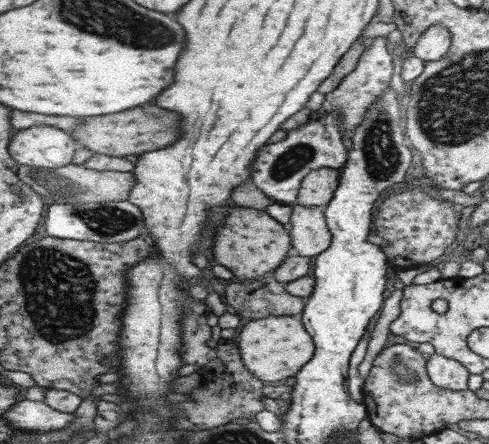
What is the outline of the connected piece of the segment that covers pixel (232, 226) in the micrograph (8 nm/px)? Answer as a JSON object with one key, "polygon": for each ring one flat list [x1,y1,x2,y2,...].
{"polygon":[[234,208,228,216,228,222,220,228,216,238,216,258,220,264,228,266,240,280,258,281,268,275,274,275,288,260,288,254,294,247,294,236,286,230,282,222,272,218,262,210]]}

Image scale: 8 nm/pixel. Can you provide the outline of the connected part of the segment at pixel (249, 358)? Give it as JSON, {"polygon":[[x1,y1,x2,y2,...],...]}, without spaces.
{"polygon":[[270,316,252,320,241,330,240,342,243,359,250,372,262,378,267,384,279,384,296,373,310,360,314,352,312,336,308,334,302,320,296,316]]}

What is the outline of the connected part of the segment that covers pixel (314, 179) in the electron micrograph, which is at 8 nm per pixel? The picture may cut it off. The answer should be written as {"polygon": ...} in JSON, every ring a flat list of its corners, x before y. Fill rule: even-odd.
{"polygon":[[320,168,313,171,299,190,298,204,305,208,328,205,338,187,338,170]]}

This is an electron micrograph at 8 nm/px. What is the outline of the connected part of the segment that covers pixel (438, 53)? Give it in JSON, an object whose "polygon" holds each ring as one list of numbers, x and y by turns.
{"polygon":[[434,24,419,37,412,54,425,61,440,60,450,48,451,36,446,26]]}

